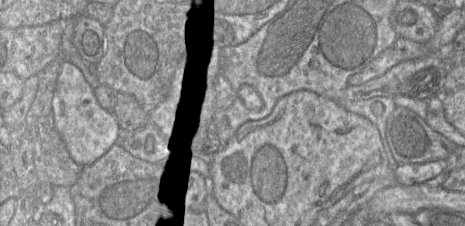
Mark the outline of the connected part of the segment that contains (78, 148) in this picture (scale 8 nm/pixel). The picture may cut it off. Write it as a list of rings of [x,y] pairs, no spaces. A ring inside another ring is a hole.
[[[62,61],[61,70],[57,79],[52,99],[54,124],[71,158],[81,166],[93,164],[117,142],[120,126],[112,111],[104,109],[98,102],[94,89],[85,79],[81,70],[68,61]]]

